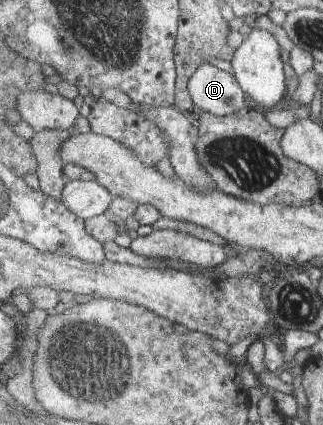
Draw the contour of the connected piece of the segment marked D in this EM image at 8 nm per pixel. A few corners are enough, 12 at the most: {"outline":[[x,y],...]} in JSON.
{"outline":[[202,64],[188,89],[199,113],[224,117],[246,105],[236,76]]}

